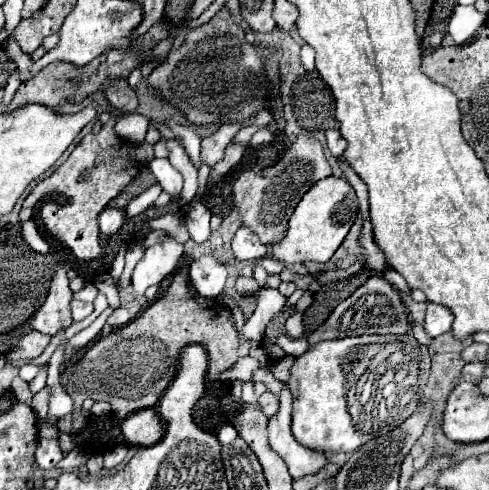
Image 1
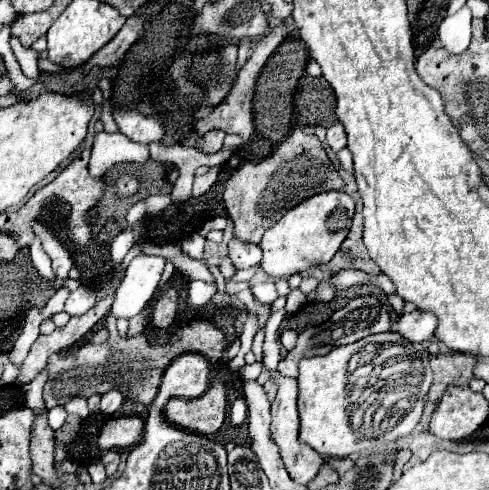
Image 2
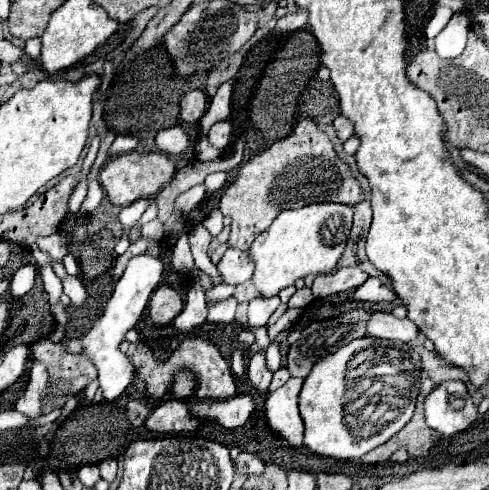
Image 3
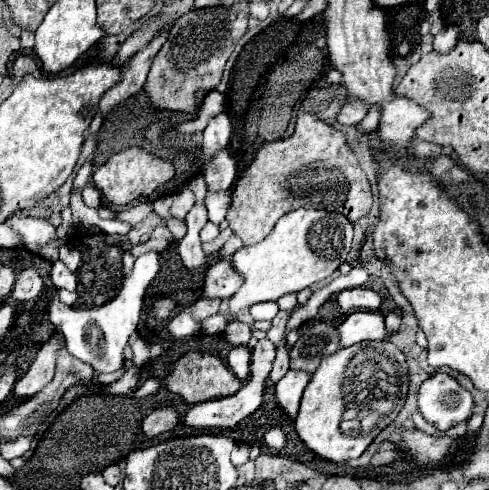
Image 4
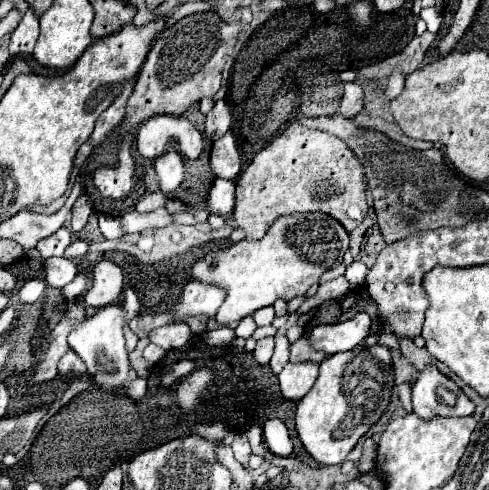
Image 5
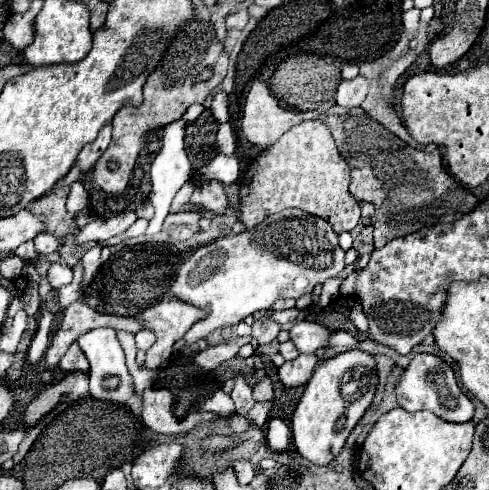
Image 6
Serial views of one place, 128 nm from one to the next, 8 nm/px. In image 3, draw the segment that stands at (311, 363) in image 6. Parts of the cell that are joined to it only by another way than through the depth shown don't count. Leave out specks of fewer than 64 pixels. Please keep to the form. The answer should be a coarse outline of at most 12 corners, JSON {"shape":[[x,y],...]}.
{"shape":[[290,378],[266,398],[270,430],[288,446],[302,446],[298,414],[302,378]]}

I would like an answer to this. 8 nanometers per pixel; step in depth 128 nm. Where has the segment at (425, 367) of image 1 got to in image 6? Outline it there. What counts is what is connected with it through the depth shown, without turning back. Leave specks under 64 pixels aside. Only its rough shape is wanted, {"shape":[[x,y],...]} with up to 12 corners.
{"shape":[[376,360],[320,362],[292,416],[300,456],[338,458],[370,408]]}

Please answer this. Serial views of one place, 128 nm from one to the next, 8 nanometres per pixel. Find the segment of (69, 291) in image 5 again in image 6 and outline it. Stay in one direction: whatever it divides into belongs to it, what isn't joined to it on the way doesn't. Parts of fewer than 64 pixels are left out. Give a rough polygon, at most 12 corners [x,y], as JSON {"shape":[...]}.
{"shape":[[100,248],[82,256],[82,284],[90,282],[102,266]]}

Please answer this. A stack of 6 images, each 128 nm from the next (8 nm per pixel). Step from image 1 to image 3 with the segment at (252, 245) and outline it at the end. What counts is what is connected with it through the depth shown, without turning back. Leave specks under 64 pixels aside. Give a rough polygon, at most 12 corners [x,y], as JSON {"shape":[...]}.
{"shape":[[228,248],[218,264],[224,284],[252,278],[254,262],[246,250]]}

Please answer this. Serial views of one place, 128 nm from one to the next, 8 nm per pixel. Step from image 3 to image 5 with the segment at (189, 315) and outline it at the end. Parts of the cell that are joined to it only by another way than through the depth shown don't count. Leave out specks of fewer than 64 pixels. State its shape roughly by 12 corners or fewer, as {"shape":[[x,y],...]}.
{"shape":[[168,324],[150,332],[164,350],[182,348],[192,336],[190,326]]}

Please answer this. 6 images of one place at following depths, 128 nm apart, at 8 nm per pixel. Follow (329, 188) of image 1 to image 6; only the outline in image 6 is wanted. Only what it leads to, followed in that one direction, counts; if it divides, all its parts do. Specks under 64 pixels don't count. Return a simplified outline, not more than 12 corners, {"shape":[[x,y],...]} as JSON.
{"shape":[[290,208],[200,246],[172,294],[198,342],[344,270],[332,224]]}

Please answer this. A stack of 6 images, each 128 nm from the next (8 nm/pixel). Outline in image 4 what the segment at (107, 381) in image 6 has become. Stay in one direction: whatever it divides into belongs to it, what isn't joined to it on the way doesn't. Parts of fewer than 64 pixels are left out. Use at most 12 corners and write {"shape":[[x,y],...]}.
{"shape":[[156,252],[136,258],[116,296],[74,310],[54,292],[48,314],[66,350],[96,374],[122,370]]}

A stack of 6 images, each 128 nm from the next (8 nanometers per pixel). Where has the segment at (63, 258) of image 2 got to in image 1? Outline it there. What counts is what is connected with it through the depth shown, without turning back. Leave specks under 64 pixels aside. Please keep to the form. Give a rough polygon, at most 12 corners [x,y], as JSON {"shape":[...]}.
{"shape":[[64,266],[32,318],[32,328],[56,336],[72,324]]}

